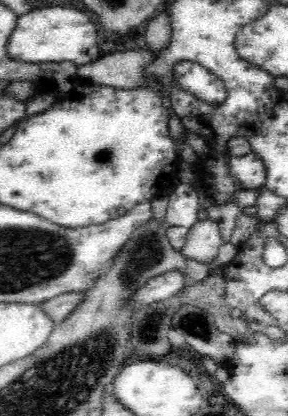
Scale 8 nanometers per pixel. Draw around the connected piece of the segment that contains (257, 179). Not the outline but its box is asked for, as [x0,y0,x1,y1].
[227,152,265,189]

